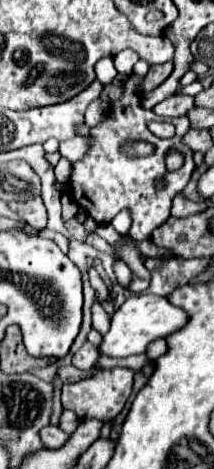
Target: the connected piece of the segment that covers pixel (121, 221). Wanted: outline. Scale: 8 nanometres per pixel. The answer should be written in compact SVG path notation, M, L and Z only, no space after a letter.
M125 211L125 213L119 213L113 221L111 221L111 225L113 225L113 229L117 231L117 233L121 233L121 235L127 235L127 231L129 231L129 225L131 225L131 219L129 219L129 213Z

